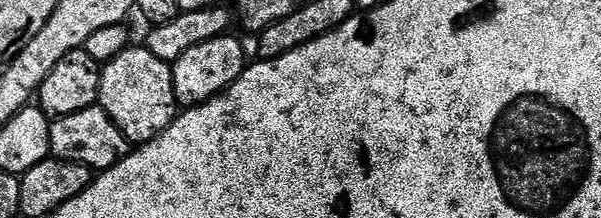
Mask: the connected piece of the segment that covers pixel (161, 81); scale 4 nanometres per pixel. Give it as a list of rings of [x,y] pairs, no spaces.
[[[129,47],[114,60],[107,62],[100,70],[100,100],[99,108],[106,111],[106,115],[122,131],[122,135],[133,146],[139,147],[147,141],[153,141],[166,127],[170,127],[172,120],[178,115],[178,102],[174,91],[174,79],[172,78],[172,65],[167,61],[158,59],[146,47]]]

